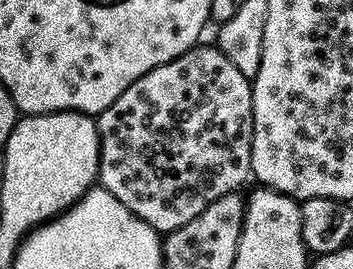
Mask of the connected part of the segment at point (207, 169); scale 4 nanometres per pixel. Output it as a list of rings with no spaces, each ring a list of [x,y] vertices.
[[[197,44],[196,48],[178,55],[178,59],[170,59],[170,63],[162,63],[162,67],[154,67],[154,71],[146,71],[142,79],[134,79],[134,83],[130,83],[130,87],[126,87],[126,91],[122,91],[122,95],[118,95],[118,99],[114,99],[114,103],[110,103],[106,111],[98,114],[100,127],[99,184],[106,191],[110,191],[110,195],[114,195],[118,203],[122,203],[130,212],[138,215],[138,219],[154,227],[161,235],[173,233],[178,227],[182,227],[182,223],[190,223],[194,215],[202,215],[202,211],[206,211],[206,207],[210,207],[214,199],[222,199],[222,195],[243,190],[243,185],[252,177],[254,115],[252,114],[251,80],[246,75],[242,75],[242,71],[238,71],[238,67],[234,67],[234,63],[230,63],[230,59],[226,59],[226,55],[222,55],[222,51],[217,49],[215,44],[204,44]]]

